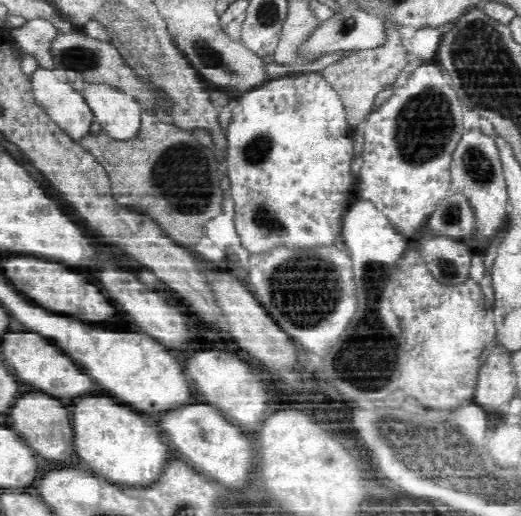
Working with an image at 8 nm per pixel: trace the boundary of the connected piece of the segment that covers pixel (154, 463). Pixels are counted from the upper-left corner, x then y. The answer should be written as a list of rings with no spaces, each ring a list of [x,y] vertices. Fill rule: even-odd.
[[[84,398],[78,406],[74,406],[74,446],[75,458],[84,460],[92,472],[110,484],[126,484],[126,486],[150,486],[161,479],[170,463],[170,446],[164,442],[164,434],[150,426],[144,416],[138,416],[126,406],[118,406],[112,398]]]

